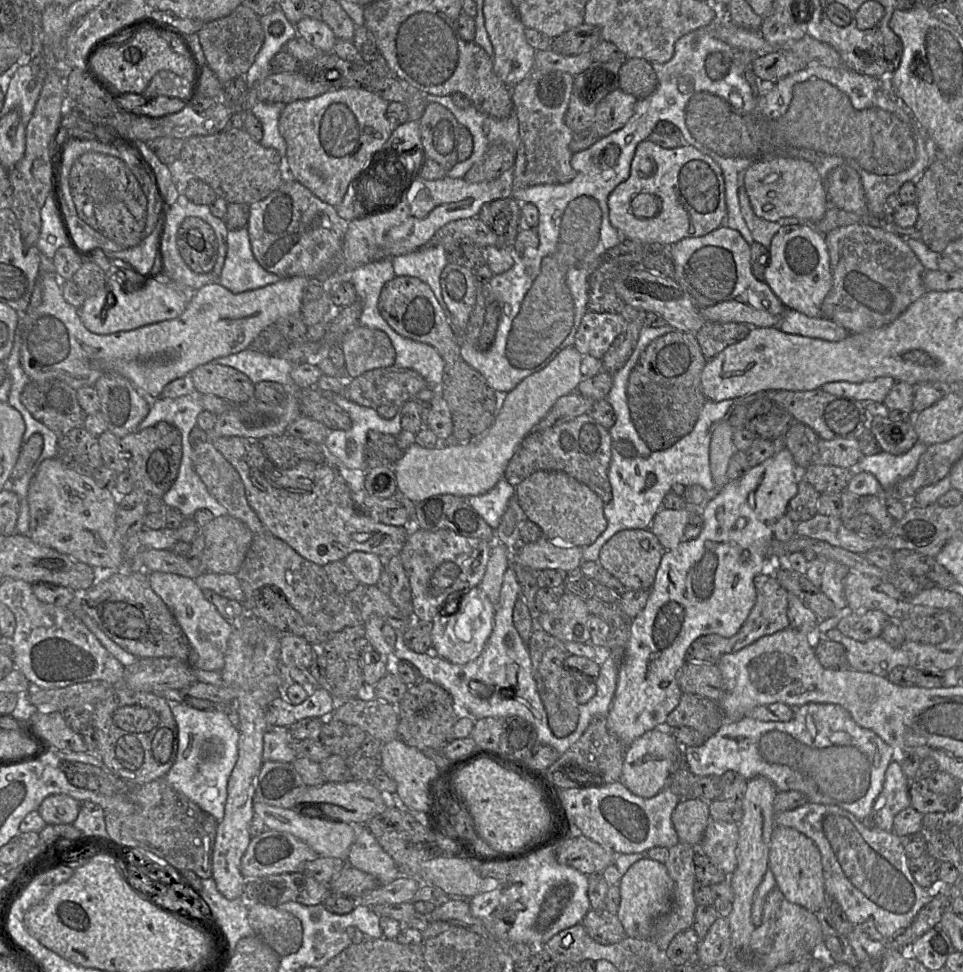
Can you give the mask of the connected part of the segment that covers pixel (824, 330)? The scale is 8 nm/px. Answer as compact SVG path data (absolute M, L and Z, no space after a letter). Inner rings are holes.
M787 309L778 328L787 333L829 342L845 339L849 332L834 321L821 317L808 317L798 311Z

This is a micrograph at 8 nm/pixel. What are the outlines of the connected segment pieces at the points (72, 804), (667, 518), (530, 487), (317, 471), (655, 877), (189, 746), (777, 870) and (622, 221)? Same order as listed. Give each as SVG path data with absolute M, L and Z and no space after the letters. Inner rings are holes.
M52 794L46 797L38 808L42 819L48 825L72 824L80 811L81 803L66 795Z
M662 507L654 516L650 530L666 551L676 548L684 540L684 530L692 510L690 507L681 510Z
M537 471L515 486L515 494L527 520L537 524L550 541L587 547L604 532L607 520L602 499L585 484L564 472Z
M228 436L209 442L240 475L247 502L262 524L273 536L287 543L306 560L325 567L331 562L343 561L354 551L373 553L384 560L400 555L410 530L409 526L386 525L358 511L347 481L333 465L303 460L292 468L282 469L266 456L258 440Z
M649 858L641 859L630 866L619 881L620 905L616 913L627 937L649 939L654 921L670 910L674 882L665 864Z
M173 703L171 711L178 727L178 751L165 779L220 822L225 814L228 780L238 760L238 728L229 719L228 707L198 710L185 703Z
M784 826L775 827L770 845L769 869L775 877L776 886L789 902L813 913L819 911L826 903L819 849L810 838L798 830Z
M649 139L640 142L631 162L628 179L608 196L609 219L623 239L637 241L645 245L671 246L682 239L698 238L725 225L725 186L718 164L708 155L690 145L665 149ZM648 193L659 199L659 211L649 219L639 219L632 212L632 201L636 195Z

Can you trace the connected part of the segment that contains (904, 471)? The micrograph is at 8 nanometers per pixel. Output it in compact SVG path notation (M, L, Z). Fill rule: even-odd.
M917 441L905 454L892 455L885 451L872 456L862 456L856 471L873 474L884 490L892 489L897 483L911 475L928 445Z

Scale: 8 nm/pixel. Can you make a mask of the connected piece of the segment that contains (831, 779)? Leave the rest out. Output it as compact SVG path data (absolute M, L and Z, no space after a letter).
M808 703L792 708L794 711L794 715L789 721L759 721L751 719L749 717L743 717L736 721L726 720L714 735L706 738L705 742L701 746L682 747L683 754L685 755L691 772L700 777L705 777L708 775L716 775L721 777L726 771L735 771L741 774L746 780L761 776L770 780L775 786L775 788L778 790L778 792L789 790L800 791L808 797L809 802L838 806L850 812L860 822L867 817L871 817L874 800L878 797L884 785L887 767L890 762L897 759L898 752L894 748L889 746L887 743L885 743L873 731L860 727L853 720L850 713L838 704Z

